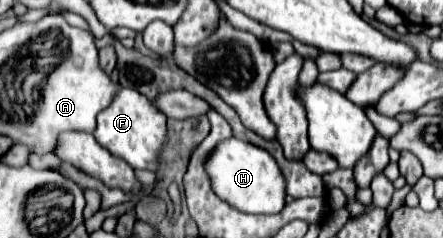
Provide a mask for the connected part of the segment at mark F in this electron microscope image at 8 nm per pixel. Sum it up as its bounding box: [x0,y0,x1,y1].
[93,89,167,173]

